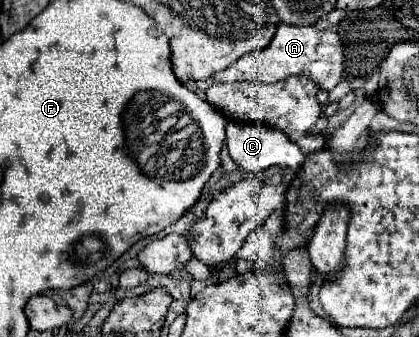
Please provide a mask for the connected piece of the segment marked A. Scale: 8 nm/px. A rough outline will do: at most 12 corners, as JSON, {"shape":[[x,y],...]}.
{"shape":[[280,23],[270,45],[214,73],[272,83],[310,77],[330,91],[342,77],[338,33]]}

